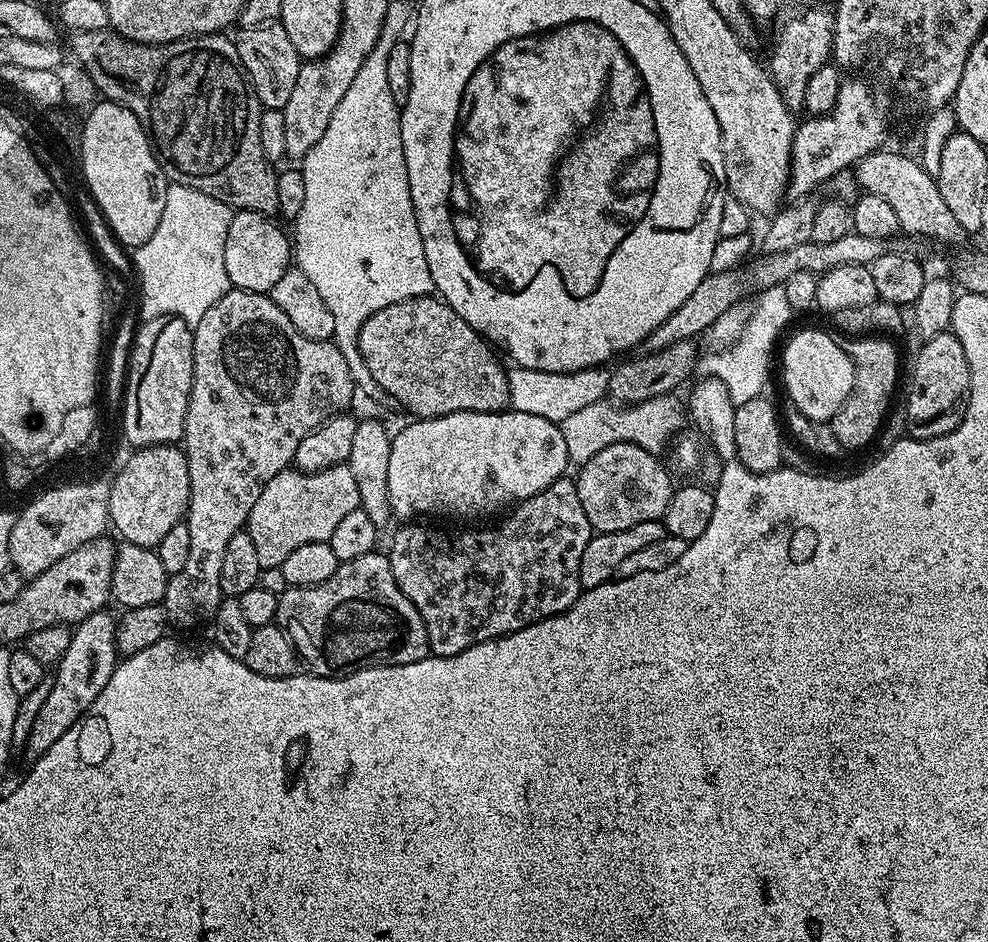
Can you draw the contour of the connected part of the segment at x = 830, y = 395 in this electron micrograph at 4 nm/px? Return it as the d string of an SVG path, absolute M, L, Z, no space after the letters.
M804 328L788 340L784 348L784 388L788 391L791 407L806 418L830 422L846 402L854 386L854 362L846 354L843 343L828 332Z

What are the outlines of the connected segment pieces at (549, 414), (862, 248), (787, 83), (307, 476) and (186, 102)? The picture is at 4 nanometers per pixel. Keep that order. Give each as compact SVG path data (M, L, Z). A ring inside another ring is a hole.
M513 367L508 372L508 400L511 409L535 414L547 421L560 423L585 406L601 403L608 393L611 375L605 367L584 368L576 372L536 371Z
M850 231L842 238L834 238L834 242L818 242L794 246L791 250L785 252L769 252L760 255L761 257L753 264L752 268L732 268L729 272L709 271L708 277L702 282L698 282L698 287L662 322L650 333L643 342L642 348L645 353L666 350L666 346L674 346L674 342L683 340L693 340L700 335L707 333L730 306L741 303L750 292L759 294L770 290L771 288L784 285L786 278L793 274L798 274L798 270L815 272L823 274L834 270L838 266L862 266L863 264L871 266L875 260L882 258L882 254L893 251L894 244L892 240L883 240L882 238L869 238Z
M808 8L797 16L792 16L780 28L776 41L772 44L772 68L770 64L770 75L776 88L782 94L782 102L793 110L800 110L804 107L806 98L806 82L810 82L814 70L818 70L824 64L829 63L832 54L832 39L834 38L834 16L831 11L824 8Z
M347 464L321 472L302 472L289 466L274 474L262 494L258 494L258 502L254 502L246 525L261 568L278 568L293 550L306 546L306 542L328 541L338 522L359 506L358 482L354 482L354 474L350 474Z
M90 30L89 32L73 32L72 52L75 63L80 64L94 78L94 86L97 93L105 101L113 104L121 104L123 108L129 108L138 118L138 122L148 133L153 149L159 159L160 169L173 184L190 186L194 190L202 190L202 194L210 194L210 198L218 198L222 203L228 204L233 210L247 210L250 212L261 212L263 216L275 217L280 211L278 206L278 186L276 178L277 169L269 164L268 159L262 154L262 141L258 139L258 122L262 105L252 92L252 85L248 83L248 77L244 74L244 69L240 66L240 55L235 43L231 39L227 40L224 34L197 34L187 40L175 40L173 44L140 44L136 40L131 40L121 36L115 30Z

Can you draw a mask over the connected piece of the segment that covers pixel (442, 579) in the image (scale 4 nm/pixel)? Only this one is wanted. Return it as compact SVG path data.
M561 478L555 480L550 486L546 486L546 490L534 494L528 500L520 501L508 514L509 516L501 524L496 524L493 528L476 528L473 532L460 532L457 536L447 536L446 533L439 532L436 528L423 528L420 525L423 523L420 522L405 523L393 534L392 549L387 549L386 552L390 562L390 570L394 574L394 582L398 582L398 590L402 590L402 594L406 594L406 598L410 598L410 602L414 602L418 614L422 614L422 622L426 626L431 655L453 656L454 654L462 654L462 650L470 650L470 646L478 646L487 640L522 630L539 620L557 616L559 612L565 612L580 596L582 589L578 566L582 562L582 550L586 550L586 542L590 542L594 533L586 518L586 510L582 510L582 501L578 498L575 479Z

